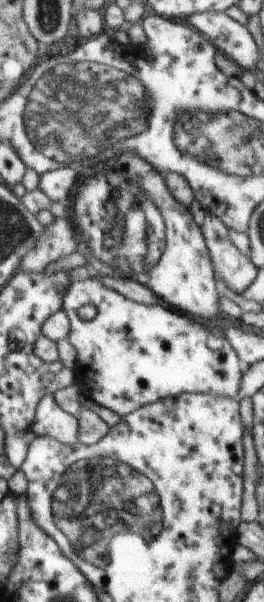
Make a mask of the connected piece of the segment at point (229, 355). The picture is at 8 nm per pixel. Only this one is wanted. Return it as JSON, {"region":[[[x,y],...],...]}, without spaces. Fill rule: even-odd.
{"region":[[[97,277],[72,282],[62,300],[61,310],[68,318],[67,339],[76,352],[74,372],[81,394],[95,404],[113,410],[117,416],[125,417],[143,405],[177,397],[181,393],[207,393],[235,400],[244,369],[237,352],[220,329],[209,328],[199,321],[191,324],[189,317],[165,310],[158,303],[146,305],[132,301],[106,287]],[[85,303],[93,304],[97,310],[95,318],[89,321],[80,320],[75,313]]]}

